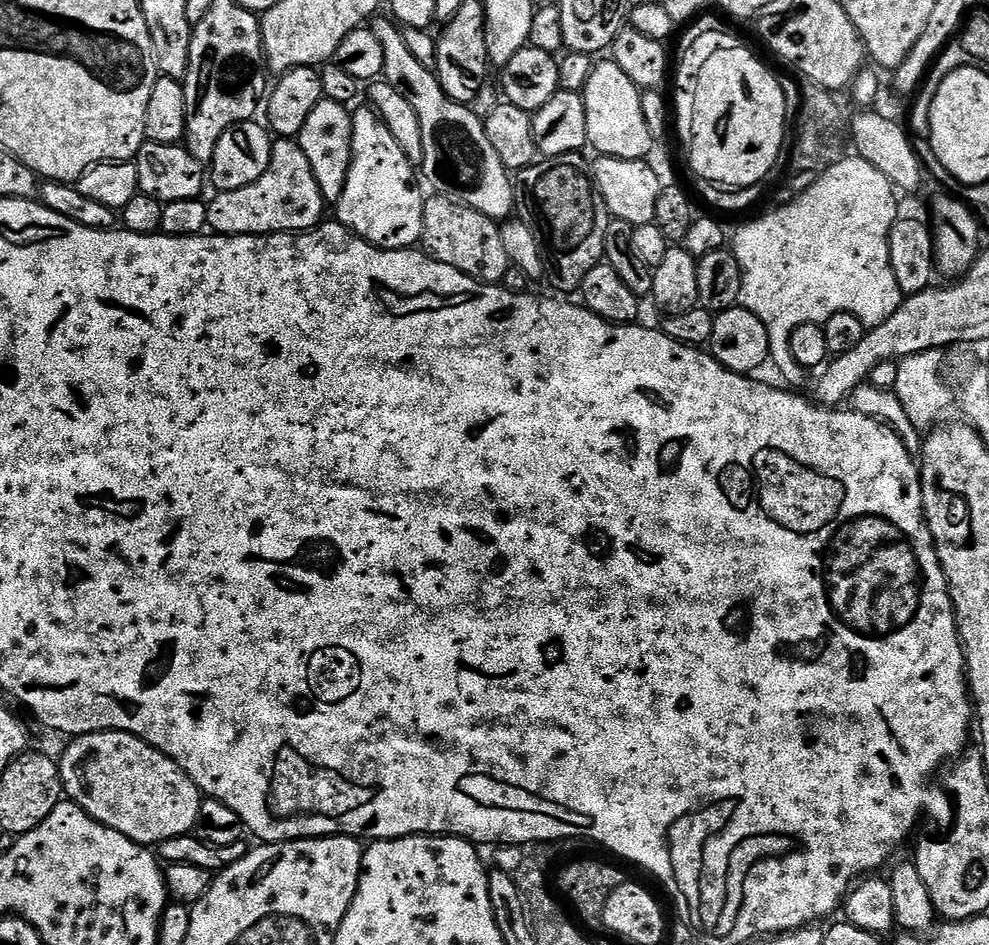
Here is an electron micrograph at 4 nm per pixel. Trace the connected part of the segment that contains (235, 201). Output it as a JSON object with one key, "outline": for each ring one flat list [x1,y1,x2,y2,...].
{"outline":[[280,138,272,145,270,166,258,182,250,182,250,186,242,186,242,190,233,192,216,192,213,200,207,201,208,228,222,236,270,236,273,234,299,234,309,231,321,223,326,201,320,193,318,182,314,178,314,170,310,170,310,162,306,162,306,154,302,154,299,143,292,138]]}

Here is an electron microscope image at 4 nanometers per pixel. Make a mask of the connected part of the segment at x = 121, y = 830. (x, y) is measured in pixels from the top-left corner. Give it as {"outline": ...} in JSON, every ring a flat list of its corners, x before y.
{"outline":[[91,732,69,739,67,743,64,757,58,760,60,781,64,783,67,799,93,816,99,824,118,830,118,834,145,846,159,846,170,838,187,836,195,829,202,793,166,754,129,732]]}

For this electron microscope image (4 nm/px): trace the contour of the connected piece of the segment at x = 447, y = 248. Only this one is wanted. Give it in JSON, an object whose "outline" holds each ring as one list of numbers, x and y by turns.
{"outline":[[439,194,425,199,422,244,433,260,454,266,454,270,484,284,500,284,510,266,506,246,502,246,500,224,470,206]]}

